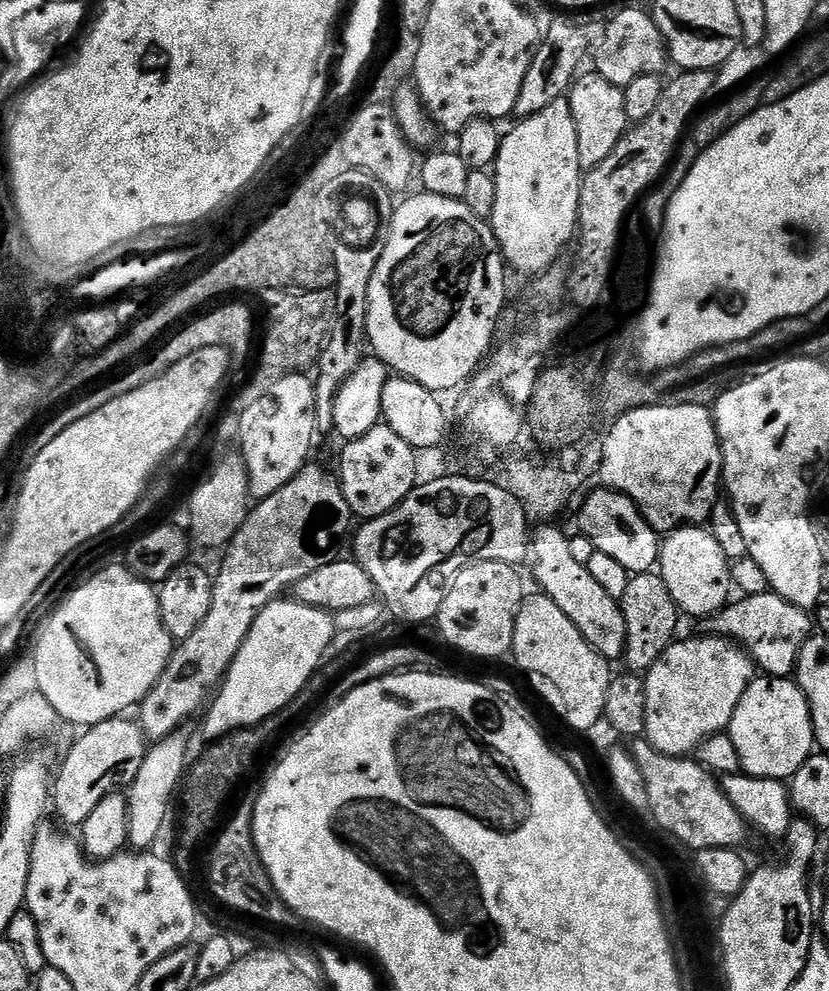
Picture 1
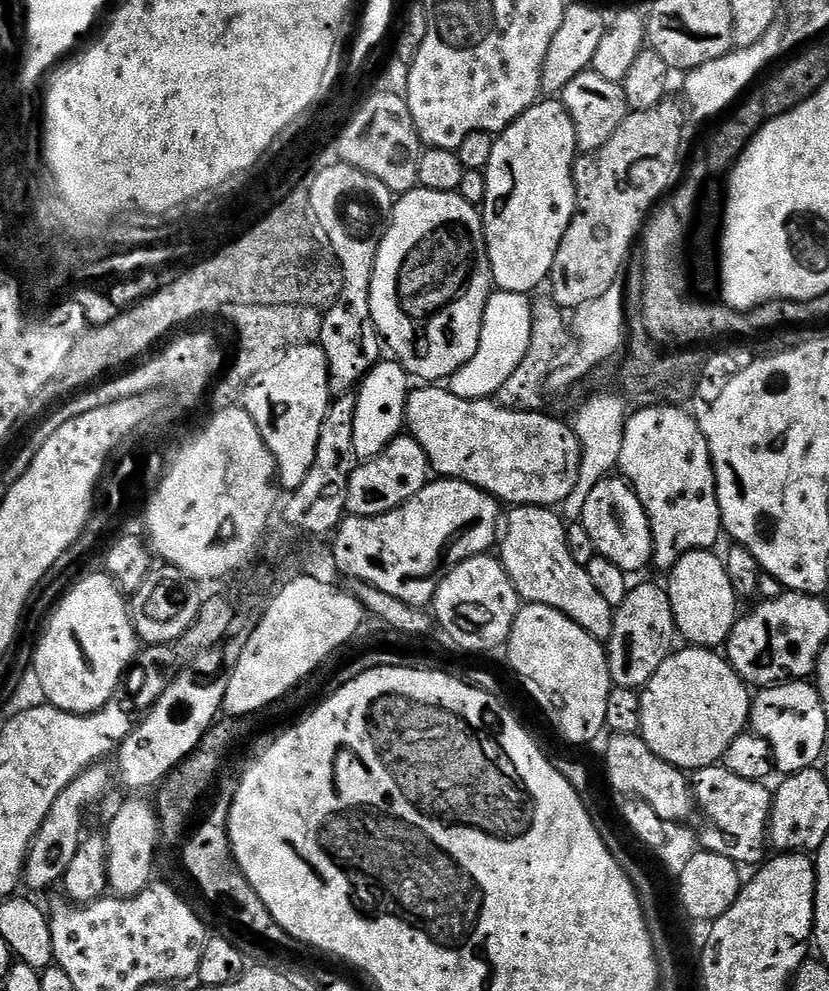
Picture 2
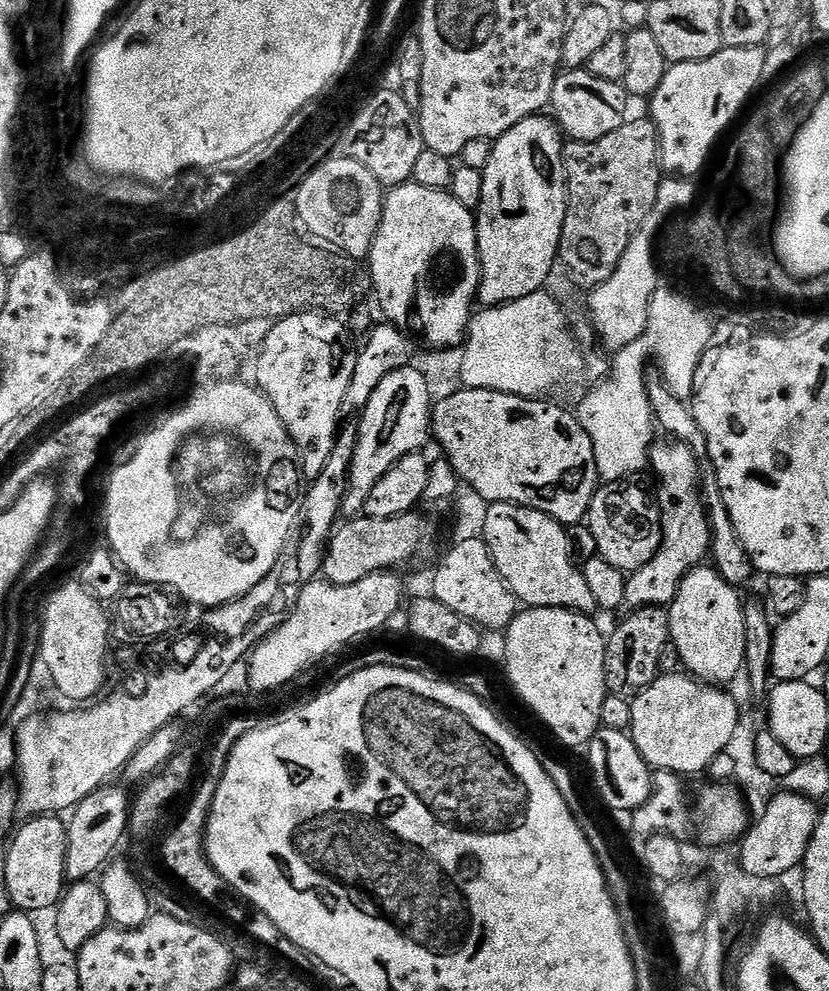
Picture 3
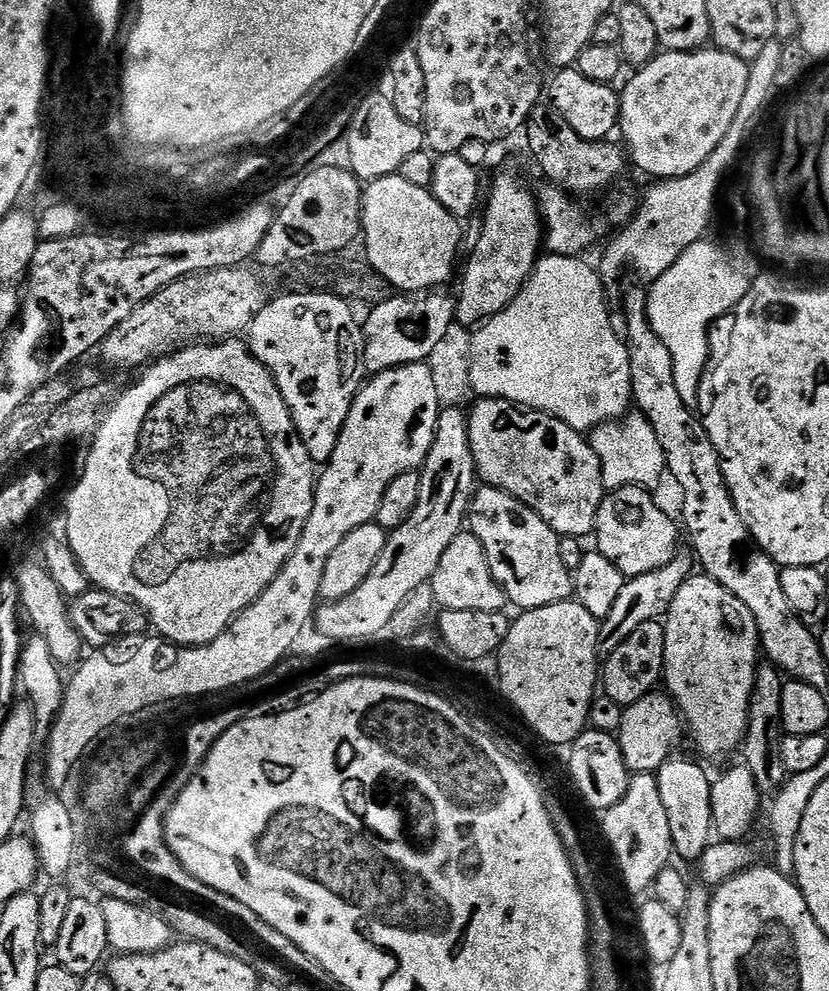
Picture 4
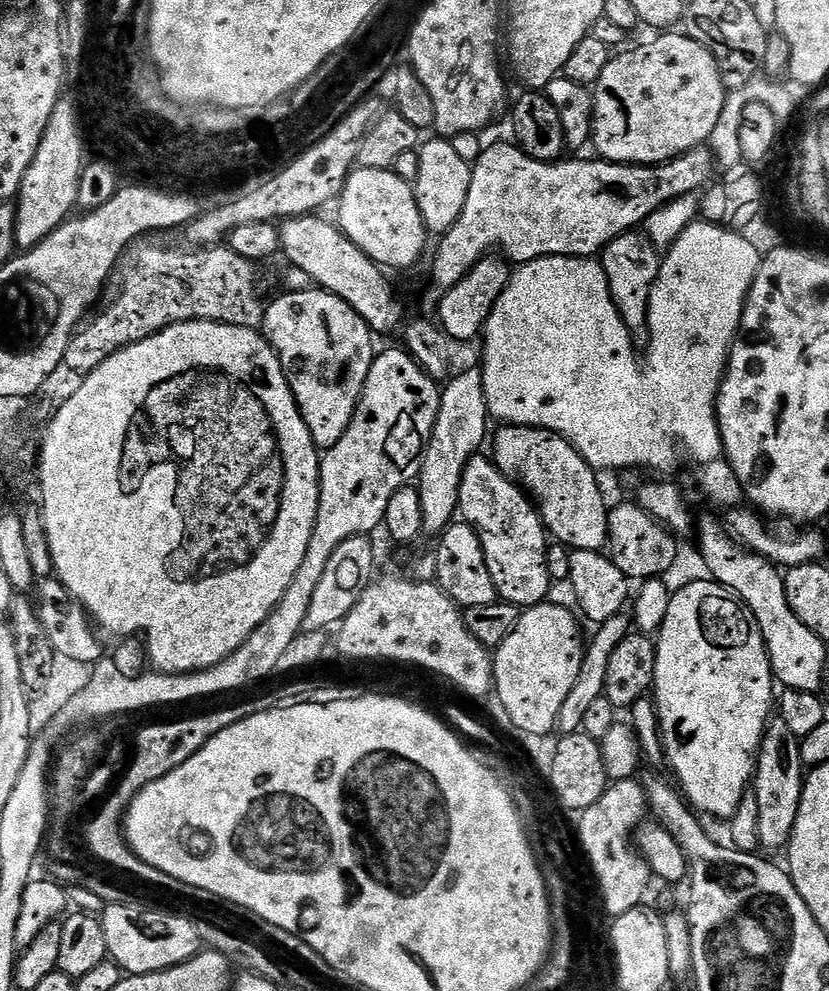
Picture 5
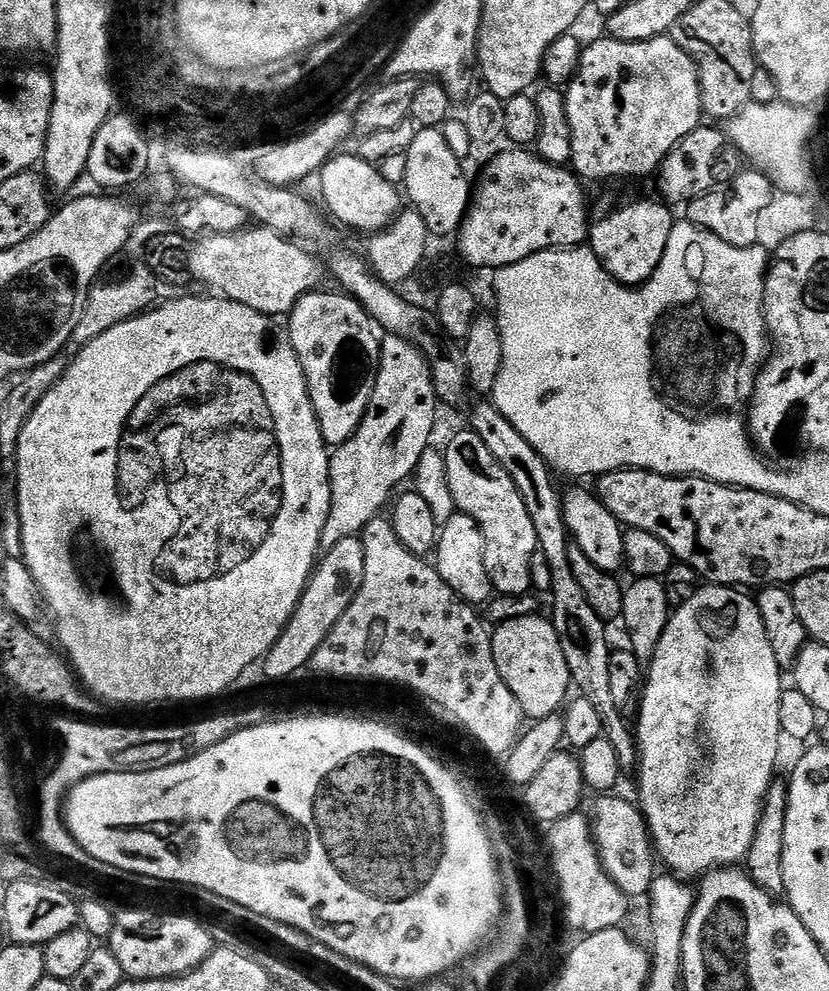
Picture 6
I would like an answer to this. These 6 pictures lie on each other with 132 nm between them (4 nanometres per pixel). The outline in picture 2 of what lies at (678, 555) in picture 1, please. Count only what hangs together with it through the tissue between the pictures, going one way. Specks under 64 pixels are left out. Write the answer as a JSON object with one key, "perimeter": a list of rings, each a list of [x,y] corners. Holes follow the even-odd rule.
{"perimeter":[[[712,550],[703,552],[687,552],[676,565],[670,570],[672,576],[666,581],[668,589],[668,597],[670,598],[670,606],[674,610],[674,618],[676,619],[676,630],[681,637],[684,636],[689,645],[698,648],[719,649],[721,646],[727,645],[730,630],[738,619],[738,611],[736,612],[736,603],[738,597],[734,586],[730,586],[730,574],[726,574],[726,566],[723,559]]]}

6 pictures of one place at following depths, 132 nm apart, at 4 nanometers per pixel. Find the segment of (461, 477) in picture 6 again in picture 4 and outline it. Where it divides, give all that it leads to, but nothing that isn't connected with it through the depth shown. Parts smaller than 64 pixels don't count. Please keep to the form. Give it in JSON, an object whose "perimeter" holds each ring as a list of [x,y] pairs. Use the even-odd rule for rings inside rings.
{"perimeter":[[[477,487],[468,505],[466,524],[482,542],[486,562],[504,589],[509,605],[517,604],[517,609],[527,610],[573,599],[572,572],[562,566],[562,556],[558,554],[560,537],[521,500],[497,488]]]}

